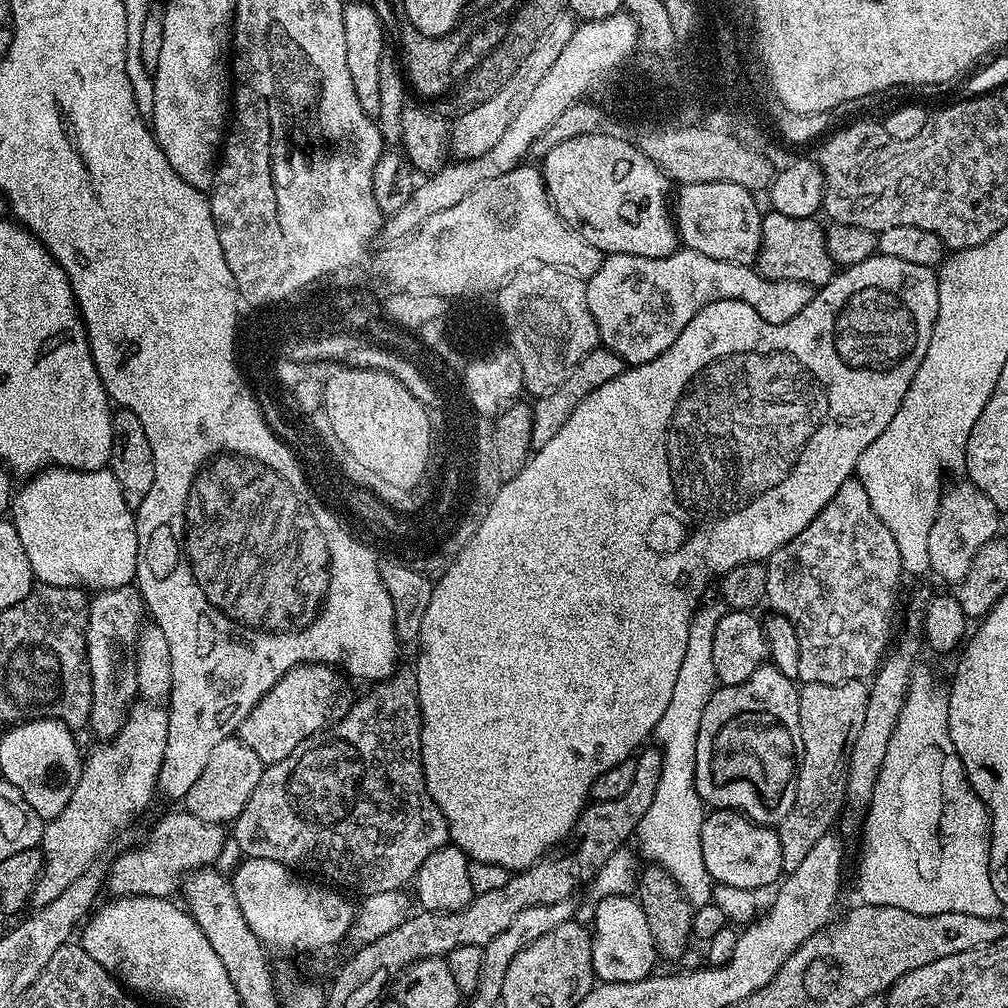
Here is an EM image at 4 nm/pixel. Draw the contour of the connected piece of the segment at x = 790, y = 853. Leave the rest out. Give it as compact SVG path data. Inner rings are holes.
M851 680L841 684L814 682L813 684L804 684L800 688L798 718L800 719L800 750L802 755L796 769L794 806L790 810L790 814L786 814L786 818L778 825L785 873L798 870L798 866L802 866L802 861L806 859L806 854L810 854L814 842L818 842L818 838L829 835L833 831L832 823L835 822L840 808L842 812L845 807L848 755L854 746L854 738L858 738L858 730L862 730L862 721L866 718L867 701L868 684L862 680Z

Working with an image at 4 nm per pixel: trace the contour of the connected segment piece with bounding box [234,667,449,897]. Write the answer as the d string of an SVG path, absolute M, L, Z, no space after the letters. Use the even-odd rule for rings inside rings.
M411 667L403 668L393 672L387 680L373 683L369 687L372 689L361 700L359 697L341 720L335 721L327 730L303 740L294 751L286 754L286 758L282 758L282 762L274 762L265 767L258 786L254 786L254 794L250 794L242 814L238 814L234 821L234 838L245 857L273 859L274 862L282 863L290 869L303 870L308 874L324 871L325 881L344 890L353 888L354 891L360 892L361 897L366 897L380 891L398 891L407 886L406 884L411 885L422 862L426 862L426 858L430 858L434 850L449 843L448 823L442 810L438 810L435 802L428 797L424 771L420 765L420 703L416 689L416 673Z

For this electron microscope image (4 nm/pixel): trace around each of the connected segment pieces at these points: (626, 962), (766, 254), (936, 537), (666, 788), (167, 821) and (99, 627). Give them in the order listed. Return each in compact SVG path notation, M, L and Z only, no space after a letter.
M611 896L595 905L596 917L590 923L592 934L592 971L597 981L605 984L614 982L638 982L653 975L655 964L658 964L656 944L649 938L649 927L646 926L646 914L632 896Z
M771 210L762 216L762 238L756 255L755 269L761 276L771 280L789 280L813 286L823 286L831 282L834 265L824 241L825 229L820 228L819 219L803 220L790 218Z
M971 482L963 483L956 484L953 488L951 485L941 495L940 509L934 518L934 526L930 526L930 572L933 577L941 576L949 586L955 586L962 578L966 578L978 550L982 550L986 542L997 539L999 532L996 531L1000 528L1000 516L1002 516L1001 509L996 508L994 502L990 502L990 498L986 498L986 494L978 490L978 486L974 486Z
M713 600L713 604L701 603L692 616L690 638L686 638L686 655L682 657L678 679L674 681L674 694L654 733L655 743L662 754L662 778L658 778L658 790L654 790L654 802L650 802L650 810L642 814L642 822L634 833L635 839L640 839L639 855L655 867L665 868L693 906L711 904L714 887L710 870L706 870L706 862L702 862L702 822L706 805L694 782L696 743L698 726L702 726L702 710L706 710L706 702L710 702L718 687L712 657L714 629L730 610L723 600Z
M195 811L172 812L164 816L148 832L148 837L137 848L124 852L112 864L108 876L106 872L106 888L112 891L113 897L121 896L162 896L171 897L172 891L181 887L182 881L189 874L212 865L215 865L218 854L222 854L226 839L226 828L223 824L211 824L202 822L202 818L196 816Z
M132 584L96 592L88 605L86 650L92 679L92 709L88 723L90 732L101 736L101 741L107 742L120 732L130 705L137 699L136 639L145 620L144 597L140 589Z

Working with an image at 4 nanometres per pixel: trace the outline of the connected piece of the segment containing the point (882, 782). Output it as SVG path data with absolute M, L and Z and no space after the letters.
M917 670L912 673L912 681L902 706L902 714L898 714L898 722L894 726L894 734L890 734L890 746L886 746L886 758L882 761L882 770L874 786L872 804L866 809L864 827L864 858L860 862L860 897L866 904L874 906L898 906L898 910L910 910L910 914L933 916L934 914L972 914L974 918L997 919L1006 905L994 894L994 882L990 882L990 839L992 821L987 807L964 777L964 767L958 758L958 750L954 750L954 742L950 742L948 733L948 698L945 689L936 685L936 680L928 672Z

